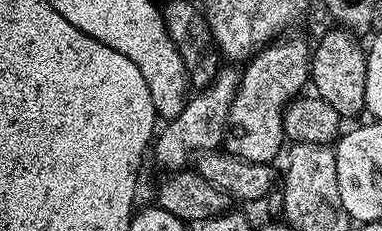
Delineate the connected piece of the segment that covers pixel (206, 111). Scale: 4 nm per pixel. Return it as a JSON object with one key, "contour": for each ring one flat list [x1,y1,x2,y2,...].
{"contour":[[224,66,210,86,202,88,188,98,185,109,177,113,177,117,166,124,167,127,158,132,153,143,153,155,168,172,186,168,193,157,200,152,218,148,227,134,227,118,231,112,233,99,239,89,240,72,234,66]]}

